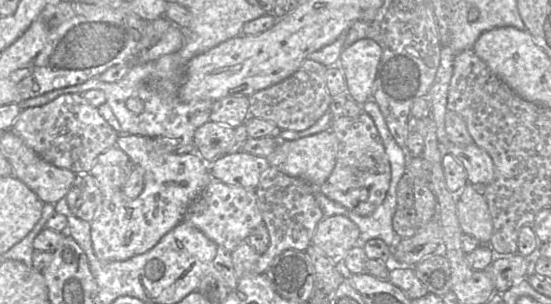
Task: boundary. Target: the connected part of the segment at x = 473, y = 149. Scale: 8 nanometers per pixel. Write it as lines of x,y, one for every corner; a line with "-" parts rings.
476,144
442,145
442,153
452,154
465,168
470,184
488,184
494,178
494,164
491,156

